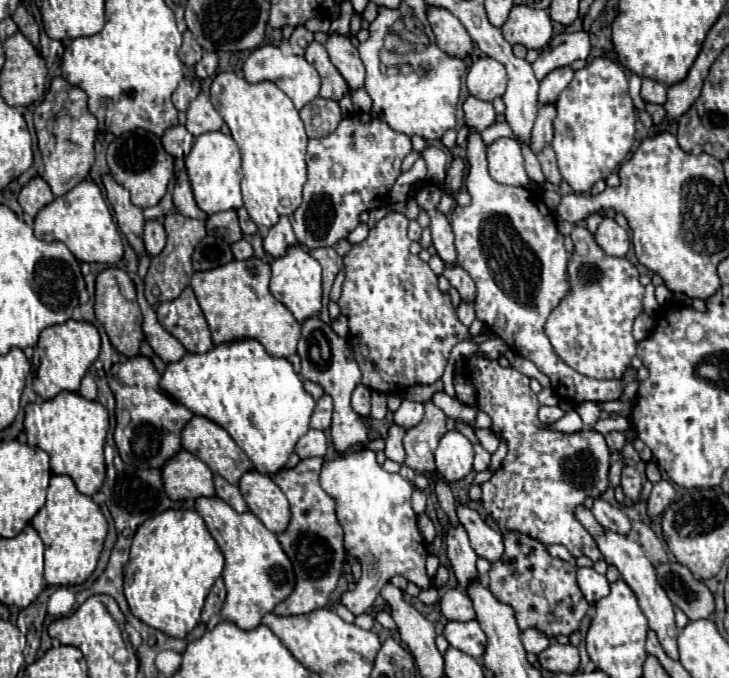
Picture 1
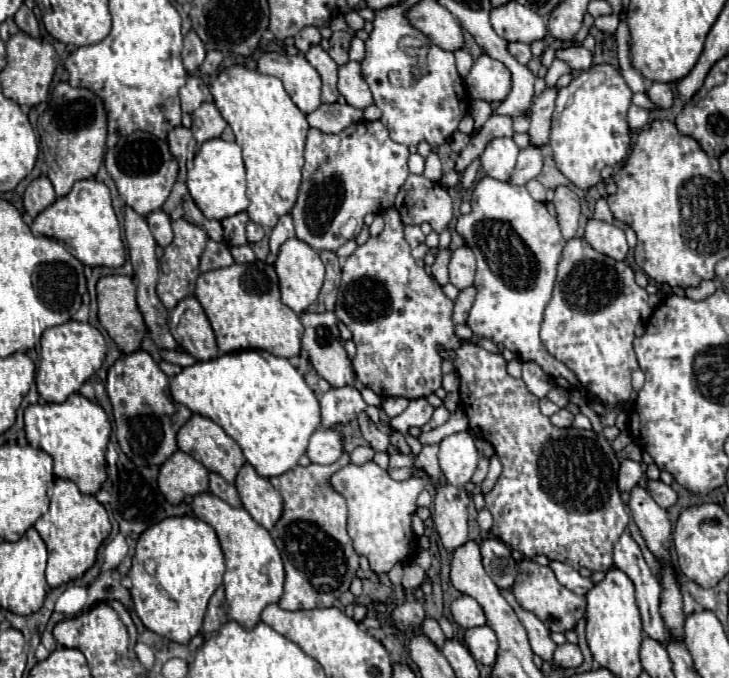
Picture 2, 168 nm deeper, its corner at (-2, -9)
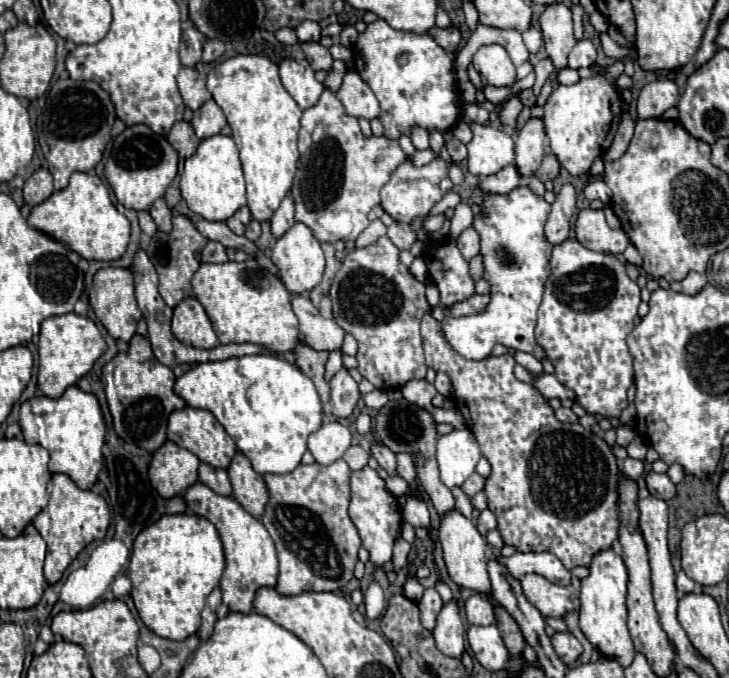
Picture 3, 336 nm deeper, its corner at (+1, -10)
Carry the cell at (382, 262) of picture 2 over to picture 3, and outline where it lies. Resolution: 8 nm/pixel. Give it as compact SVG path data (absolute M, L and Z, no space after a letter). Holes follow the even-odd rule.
M388 236L366 248L354 248L342 260L334 276L330 298L336 324L358 342L358 372L378 390L400 390L410 380L426 378L420 338L420 320L432 306L426 300L426 284L416 280L400 262L400 250Z

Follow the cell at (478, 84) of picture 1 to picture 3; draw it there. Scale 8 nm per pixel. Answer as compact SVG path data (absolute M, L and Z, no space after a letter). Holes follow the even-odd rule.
M498 44L482 46L474 58L472 58L474 68L482 76L484 86L506 86L510 88L516 82L516 66L508 58L506 50Z

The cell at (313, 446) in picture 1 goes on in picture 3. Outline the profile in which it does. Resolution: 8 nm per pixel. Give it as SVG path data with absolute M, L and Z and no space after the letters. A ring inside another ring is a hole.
M326 422L308 438L308 450L318 464L332 464L350 446L350 430L342 422Z

